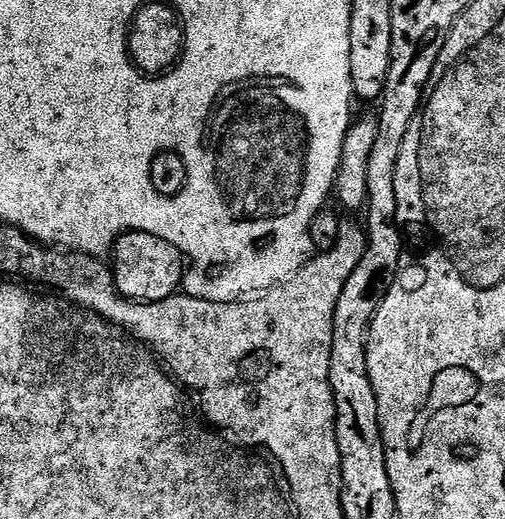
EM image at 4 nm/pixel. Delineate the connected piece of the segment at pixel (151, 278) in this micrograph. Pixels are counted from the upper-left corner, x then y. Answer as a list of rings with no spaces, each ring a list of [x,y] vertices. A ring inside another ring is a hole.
[[[126,232],[114,244],[111,271],[121,296],[138,303],[163,301],[174,295],[184,281],[185,259],[171,242],[150,232]]]

